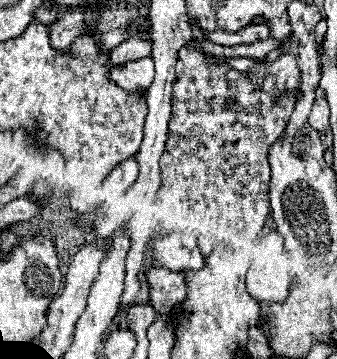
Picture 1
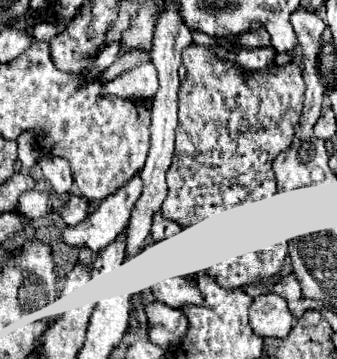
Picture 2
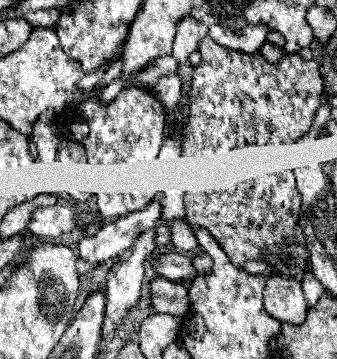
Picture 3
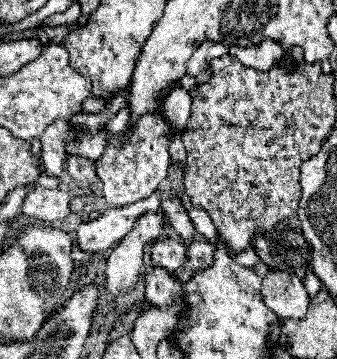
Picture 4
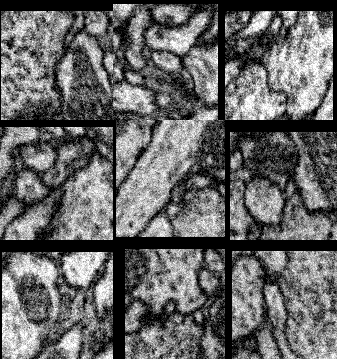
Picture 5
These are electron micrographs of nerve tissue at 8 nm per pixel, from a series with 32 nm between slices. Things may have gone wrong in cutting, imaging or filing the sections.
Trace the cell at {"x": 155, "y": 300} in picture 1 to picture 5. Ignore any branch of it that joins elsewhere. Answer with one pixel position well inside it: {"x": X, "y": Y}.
{"x": 27, "y": 185}

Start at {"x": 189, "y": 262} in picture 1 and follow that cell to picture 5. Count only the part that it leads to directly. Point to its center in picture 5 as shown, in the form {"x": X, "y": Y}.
{"x": 41, "y": 157}

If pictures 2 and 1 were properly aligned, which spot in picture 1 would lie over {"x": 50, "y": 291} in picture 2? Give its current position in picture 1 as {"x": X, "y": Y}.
{"x": 54, "y": 275}

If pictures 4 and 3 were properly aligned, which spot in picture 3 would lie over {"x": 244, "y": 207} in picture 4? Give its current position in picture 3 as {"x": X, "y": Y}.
{"x": 245, "y": 219}

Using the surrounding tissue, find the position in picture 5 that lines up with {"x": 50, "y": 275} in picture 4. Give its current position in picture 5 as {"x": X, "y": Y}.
{"x": 44, "y": 303}

